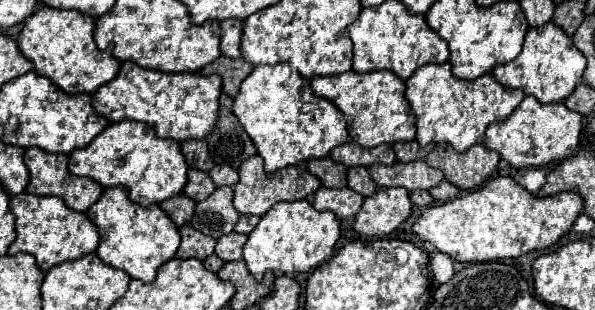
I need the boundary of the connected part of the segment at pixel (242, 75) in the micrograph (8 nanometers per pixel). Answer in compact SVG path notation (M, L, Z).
M221 56L219 60L211 62L209 66L205 66L201 72L203 74L219 74L223 78L223 92L231 98L235 98L239 94L239 86L241 82L251 74L253 66L243 60L243 58L227 58L227 56Z

